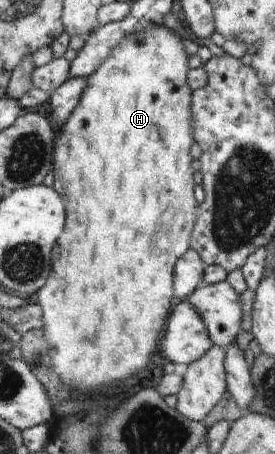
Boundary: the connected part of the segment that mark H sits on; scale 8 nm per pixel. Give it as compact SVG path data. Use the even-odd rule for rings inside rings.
M172 22L152 24L142 31L124 36L118 45L111 49L110 55L102 61L86 80L86 85L81 91L78 105L75 105L71 117L66 120L62 133L58 135L54 144L52 173L54 184L52 188L64 199L66 205L66 227L59 235L51 253L51 272L46 285L37 291L37 301L42 307L44 315L44 331L50 345L50 357L54 371L60 373L62 381L68 385L74 385L76 389L84 393L92 393L94 389L100 389L102 385L110 385L116 381L122 381L140 369L144 369L150 362L152 353L158 352L166 320L172 307L174 307L175 293L173 286L174 266L176 262L190 247L191 235L197 218L198 202L194 198L195 172L192 168L192 155L190 147L194 145L193 136L193 91L187 80L188 59L190 55L184 48L184 36L177 35L171 30Z

